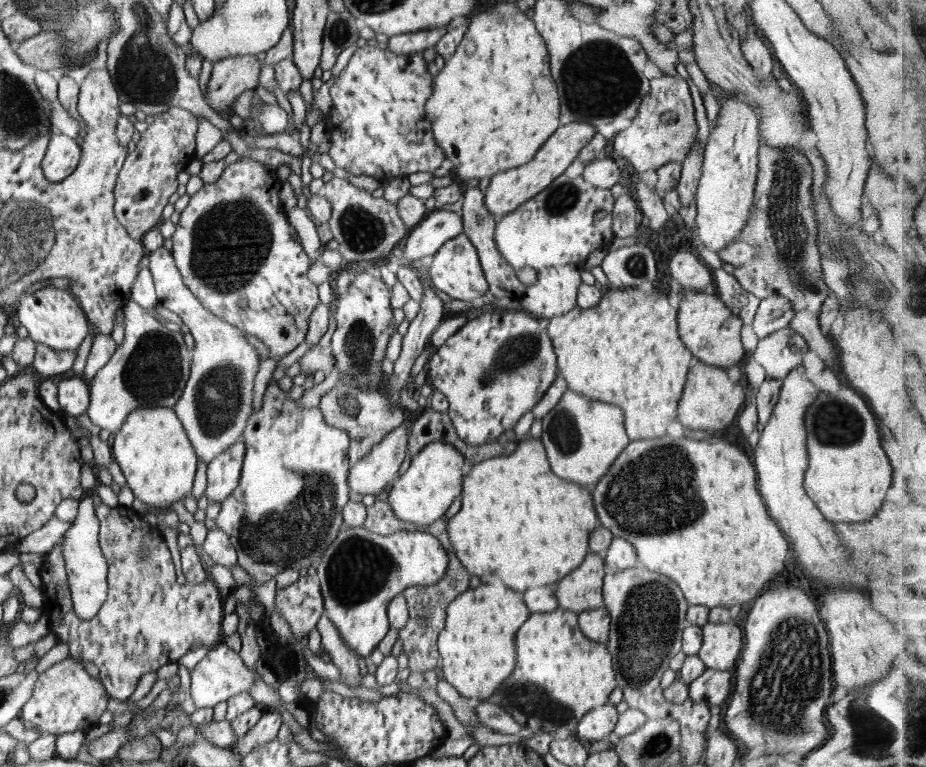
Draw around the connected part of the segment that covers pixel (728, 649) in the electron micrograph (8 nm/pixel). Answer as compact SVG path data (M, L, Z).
M732 622L702 627L702 645L697 654L707 669L733 670L741 655L742 630Z

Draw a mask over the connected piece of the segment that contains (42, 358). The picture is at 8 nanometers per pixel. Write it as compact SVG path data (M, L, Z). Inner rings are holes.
M37 343L36 354L31 366L34 373L41 374L43 378L52 378L55 374L68 372L76 360L76 351L59 351L46 345Z

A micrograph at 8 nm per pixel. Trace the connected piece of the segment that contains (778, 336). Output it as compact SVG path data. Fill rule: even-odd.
M786 327L759 339L751 360L765 370L766 378L782 381L791 370L802 364L808 351L804 337Z

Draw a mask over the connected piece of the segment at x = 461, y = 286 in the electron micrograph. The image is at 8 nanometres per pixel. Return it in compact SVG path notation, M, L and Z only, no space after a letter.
M463 232L442 244L428 262L431 282L438 290L446 292L452 299L470 303L474 298L483 297L489 289L476 247Z

